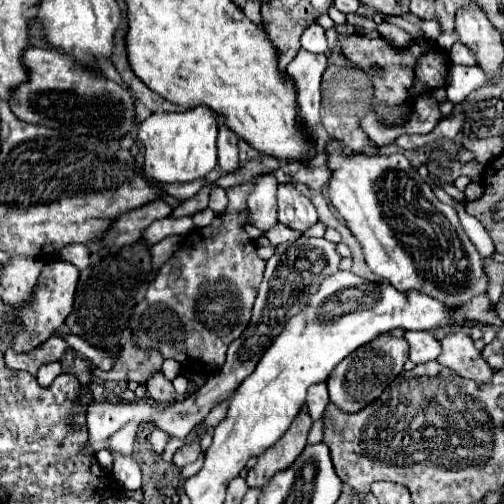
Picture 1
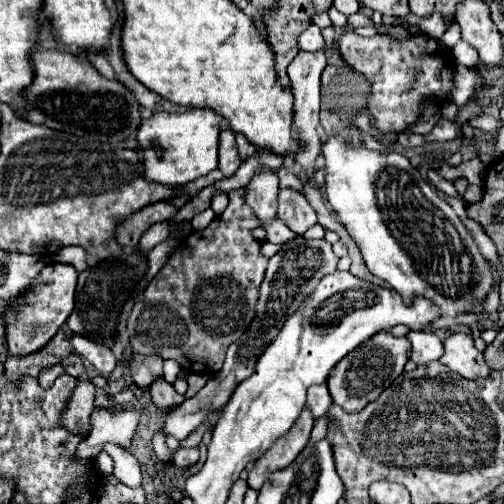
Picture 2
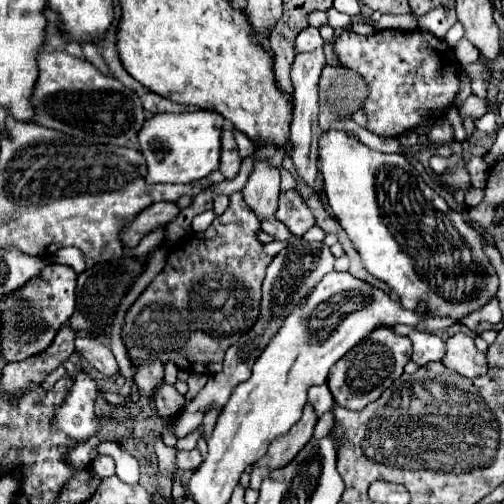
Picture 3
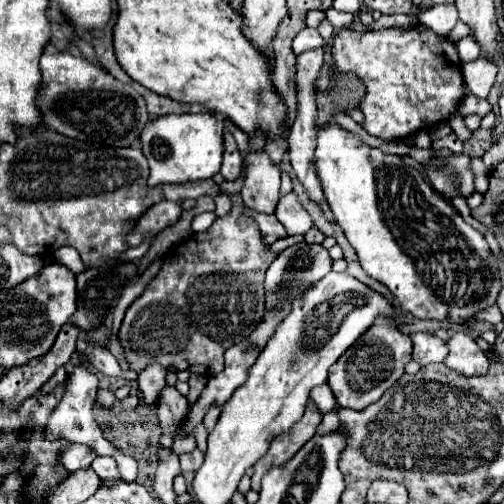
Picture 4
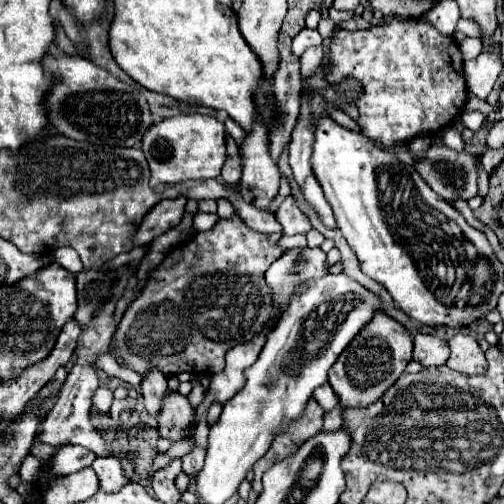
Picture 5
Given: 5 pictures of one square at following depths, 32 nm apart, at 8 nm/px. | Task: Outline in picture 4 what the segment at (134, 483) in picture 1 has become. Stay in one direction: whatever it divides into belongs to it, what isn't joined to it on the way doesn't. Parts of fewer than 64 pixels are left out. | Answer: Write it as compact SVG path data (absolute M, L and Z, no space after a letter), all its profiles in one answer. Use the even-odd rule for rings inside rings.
M76 366L74 372L68 376L66 380L66 390L62 400L58 402L58 406L54 408L54 412L48 418L48 424L44 426L46 432L46 440L68 440L74 444L84 444L88 448L92 448L98 456L112 456L118 462L118 470L120 476L124 478L124 482L134 482L138 476L138 466L136 460L128 454L122 454L120 450L116 450L104 436L102 430L98 428L98 424L92 418L92 406L94 406L94 398L96 398L96 390L98 390L98 376L86 368L86 366Z

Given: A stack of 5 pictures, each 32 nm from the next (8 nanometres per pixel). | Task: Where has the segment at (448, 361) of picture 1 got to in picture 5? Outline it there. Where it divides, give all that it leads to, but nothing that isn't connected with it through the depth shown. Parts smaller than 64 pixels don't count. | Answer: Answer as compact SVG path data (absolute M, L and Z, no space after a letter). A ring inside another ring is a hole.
M458 332L448 340L448 346L452 350L446 366L462 372L462 374L484 374L484 352L480 350L474 336Z

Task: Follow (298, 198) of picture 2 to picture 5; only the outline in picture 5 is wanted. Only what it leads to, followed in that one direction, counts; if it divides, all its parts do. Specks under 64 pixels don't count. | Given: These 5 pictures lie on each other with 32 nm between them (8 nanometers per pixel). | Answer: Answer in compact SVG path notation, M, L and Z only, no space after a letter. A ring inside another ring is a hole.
M288 196L282 204L280 210L276 212L276 220L282 224L282 234L284 236L294 236L294 234L308 234L310 220L306 214L296 206L296 200Z

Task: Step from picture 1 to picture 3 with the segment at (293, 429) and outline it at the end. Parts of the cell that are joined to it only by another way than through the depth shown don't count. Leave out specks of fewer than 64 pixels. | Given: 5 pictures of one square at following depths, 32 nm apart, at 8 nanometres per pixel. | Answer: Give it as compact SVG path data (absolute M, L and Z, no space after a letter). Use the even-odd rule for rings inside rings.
M306 404L304 416L300 418L300 422L296 422L288 434L278 436L270 444L266 456L254 464L249 487L260 489L264 476L268 476L272 468L280 468L280 464L288 464L288 460L292 460L292 456L296 456L296 452L312 438L316 422L318 422L318 414L310 404Z

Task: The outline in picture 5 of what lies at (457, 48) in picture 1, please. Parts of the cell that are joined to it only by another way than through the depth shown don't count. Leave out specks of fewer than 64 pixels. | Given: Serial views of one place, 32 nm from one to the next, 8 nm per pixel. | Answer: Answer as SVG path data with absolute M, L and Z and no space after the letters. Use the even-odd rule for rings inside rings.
M464 38L460 42L460 50L462 50L464 60L472 60L472 58L476 58L484 50L484 44L482 44L480 38Z

